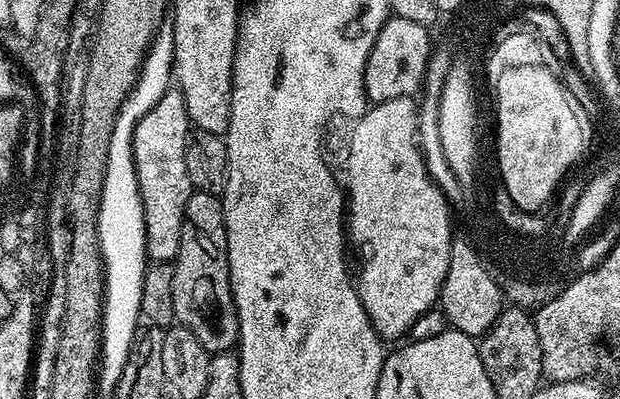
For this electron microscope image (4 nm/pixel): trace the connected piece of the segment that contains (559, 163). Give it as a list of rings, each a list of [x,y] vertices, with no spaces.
[[[541,63],[527,64],[512,65],[496,77],[496,157],[504,180],[503,192],[522,209],[532,211],[539,201],[548,201],[555,195],[560,180],[583,159],[588,137],[584,134],[586,121],[576,121],[560,85],[552,81]]]

